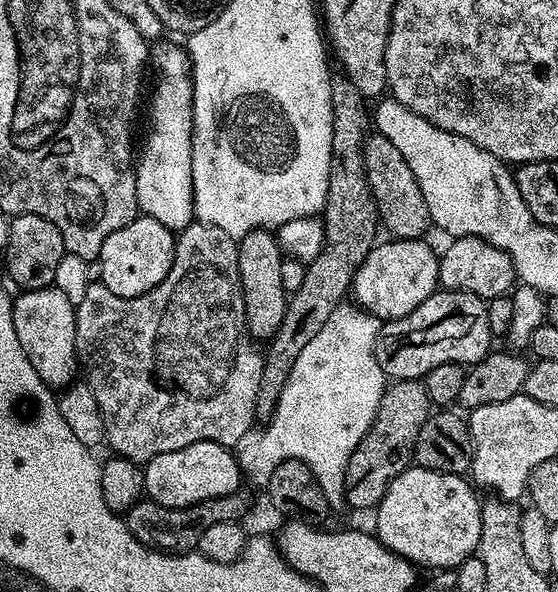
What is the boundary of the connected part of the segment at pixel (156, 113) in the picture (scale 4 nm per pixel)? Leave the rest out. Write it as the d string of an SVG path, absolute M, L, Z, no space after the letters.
M183 45L160 46L151 51L150 62L160 69L152 103L148 106L148 135L134 162L136 204L139 213L158 220L167 230L185 230L194 220L192 212L192 76L188 51Z

